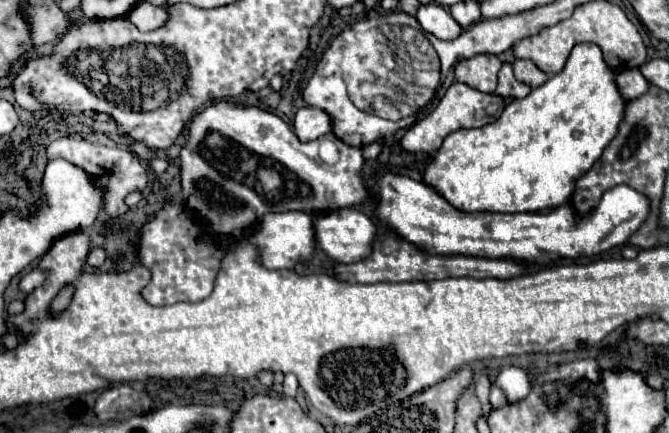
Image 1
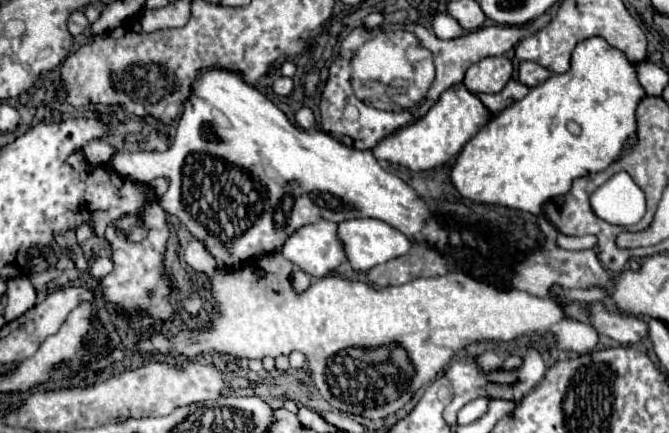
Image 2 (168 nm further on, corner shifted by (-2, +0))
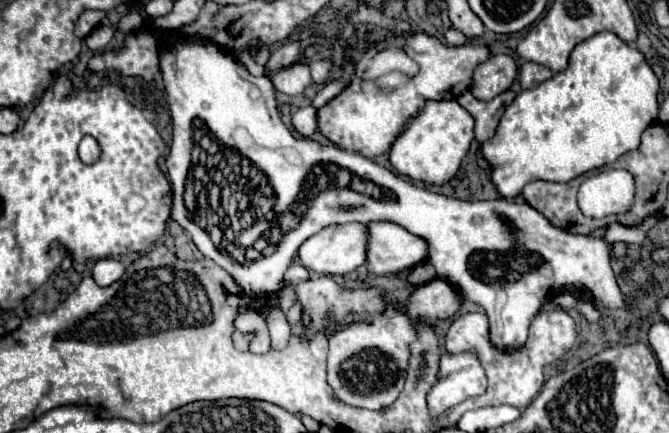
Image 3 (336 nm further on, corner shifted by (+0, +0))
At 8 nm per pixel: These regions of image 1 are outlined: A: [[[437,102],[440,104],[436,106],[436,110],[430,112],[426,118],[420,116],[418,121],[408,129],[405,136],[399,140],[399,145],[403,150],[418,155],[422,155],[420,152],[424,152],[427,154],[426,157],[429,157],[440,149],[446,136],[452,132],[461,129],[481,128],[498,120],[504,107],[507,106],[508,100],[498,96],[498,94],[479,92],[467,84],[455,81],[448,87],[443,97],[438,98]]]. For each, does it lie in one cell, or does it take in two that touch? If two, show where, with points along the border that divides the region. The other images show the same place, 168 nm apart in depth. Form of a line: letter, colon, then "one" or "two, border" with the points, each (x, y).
A: one

